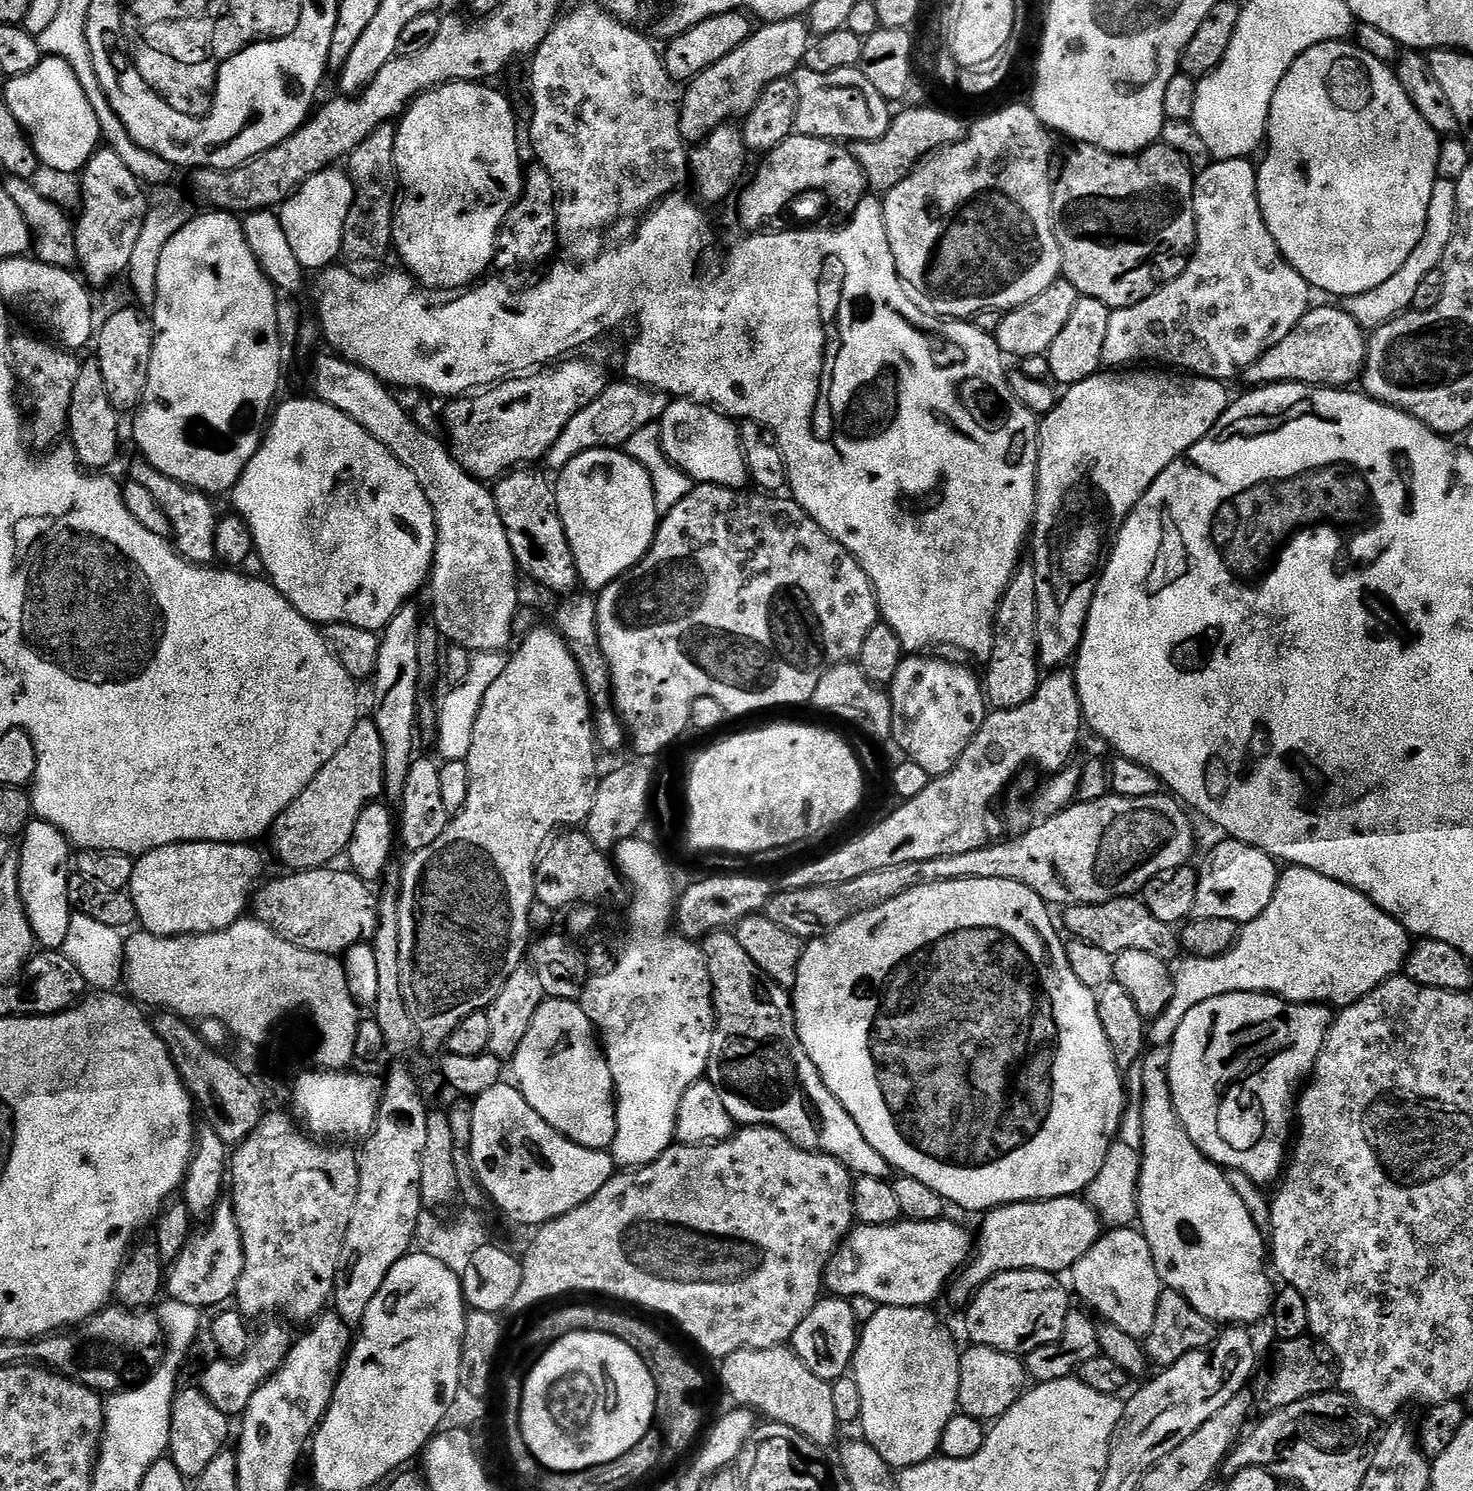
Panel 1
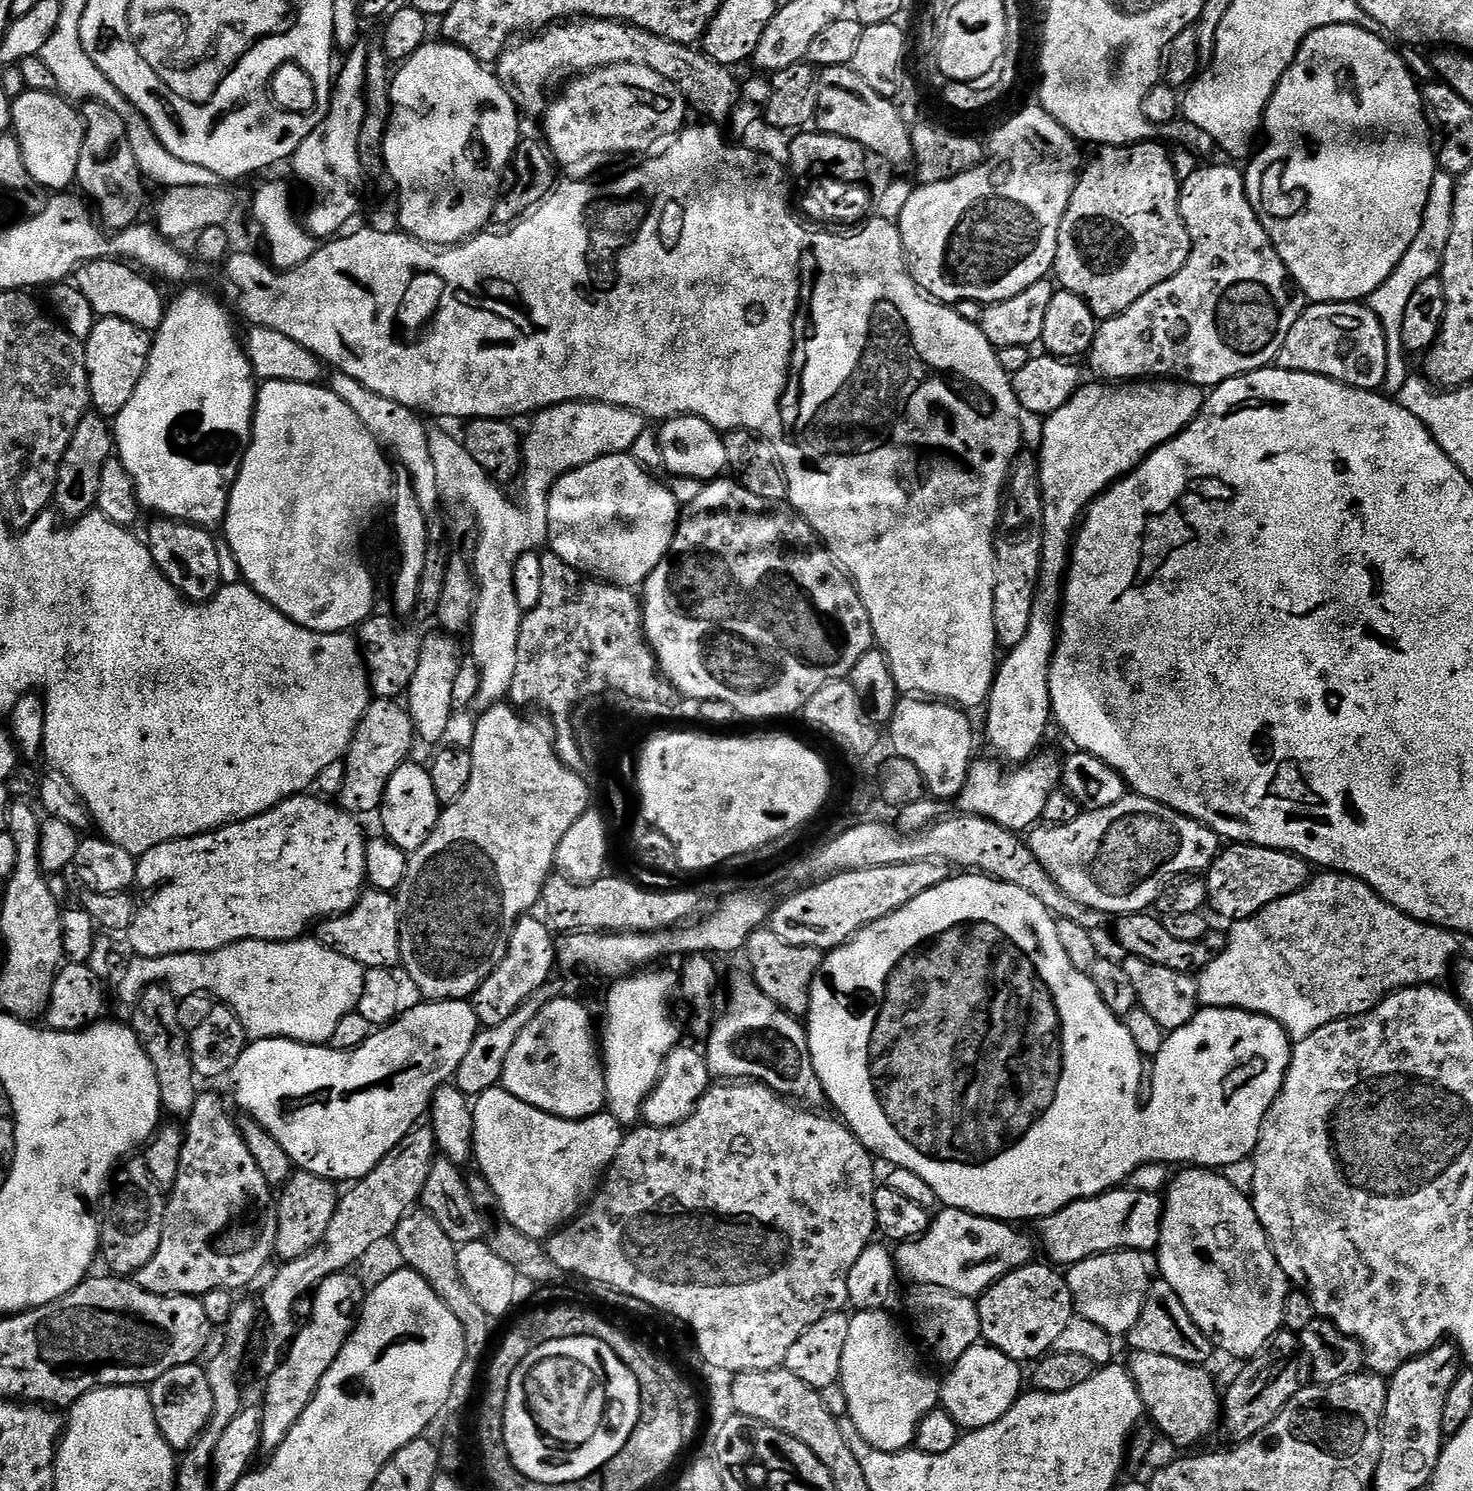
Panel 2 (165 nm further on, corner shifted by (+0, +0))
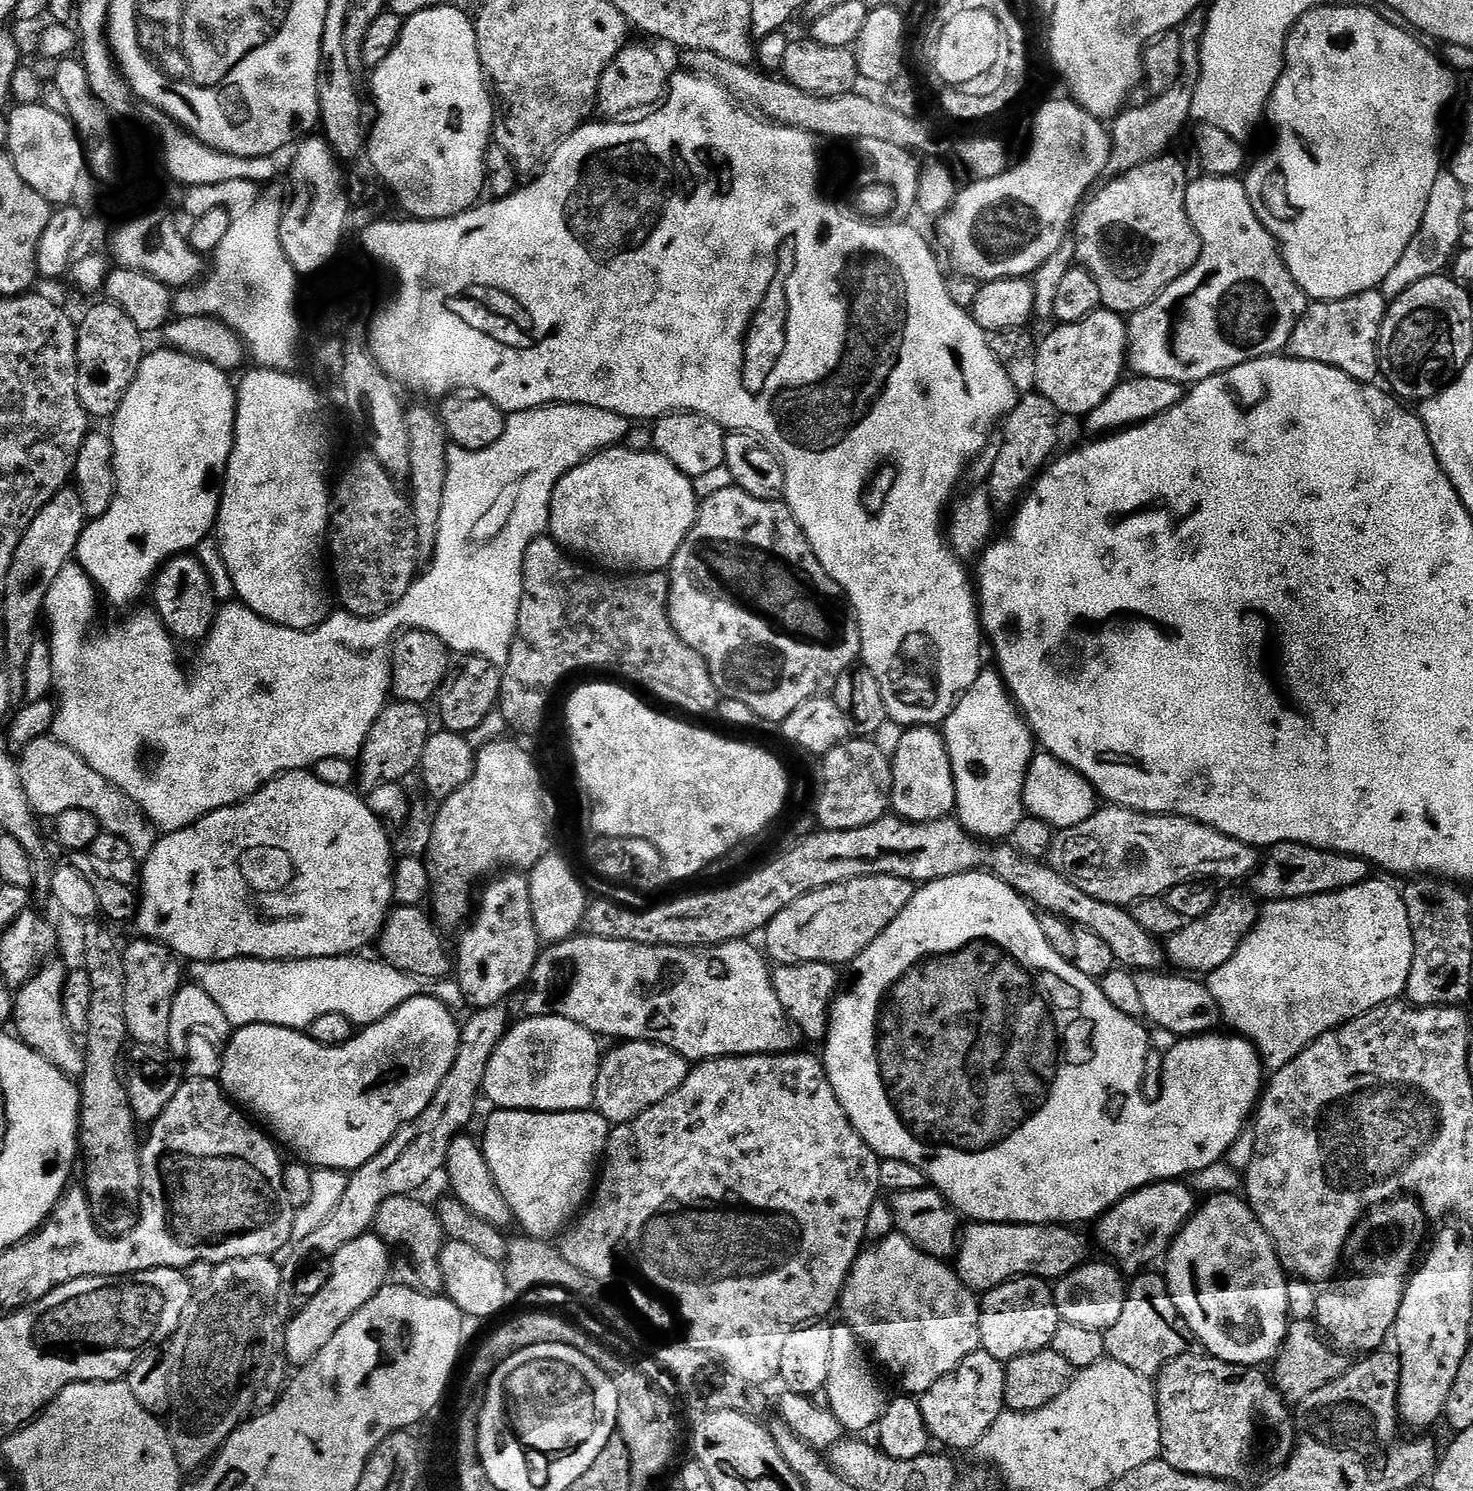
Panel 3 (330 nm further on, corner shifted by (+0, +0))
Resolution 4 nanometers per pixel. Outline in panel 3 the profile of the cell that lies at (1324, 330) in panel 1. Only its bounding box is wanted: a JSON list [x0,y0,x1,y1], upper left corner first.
[1287,291,1389,384]

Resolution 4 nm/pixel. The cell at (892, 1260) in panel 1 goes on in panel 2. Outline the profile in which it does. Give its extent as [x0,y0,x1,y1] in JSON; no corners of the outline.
[894,1207,1034,1298]

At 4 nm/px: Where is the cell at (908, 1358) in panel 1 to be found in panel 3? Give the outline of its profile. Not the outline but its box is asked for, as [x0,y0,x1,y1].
[826,1322,886,1434]

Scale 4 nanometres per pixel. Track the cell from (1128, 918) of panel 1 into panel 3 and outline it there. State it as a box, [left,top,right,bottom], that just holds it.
[1166,886,1262,974]

